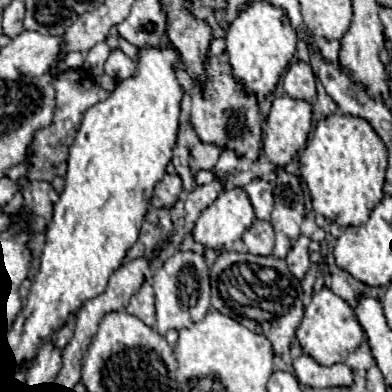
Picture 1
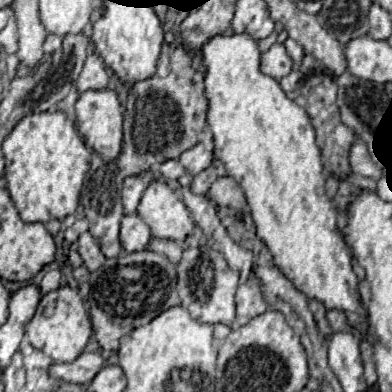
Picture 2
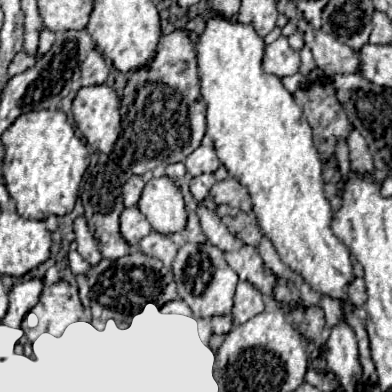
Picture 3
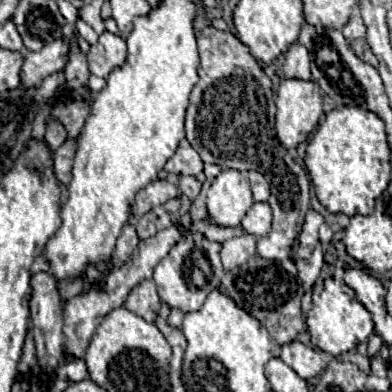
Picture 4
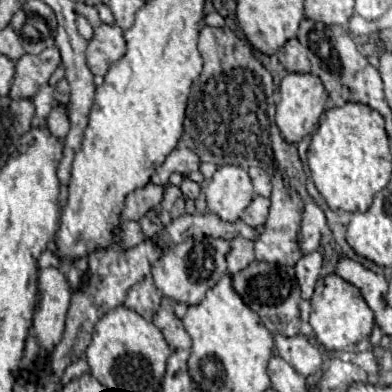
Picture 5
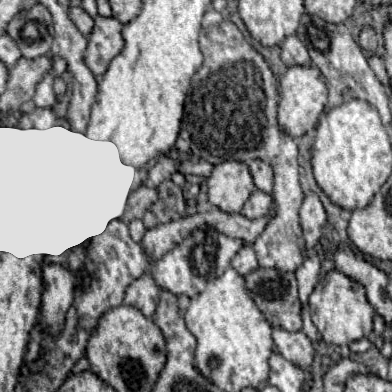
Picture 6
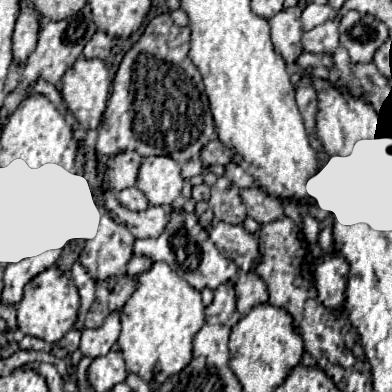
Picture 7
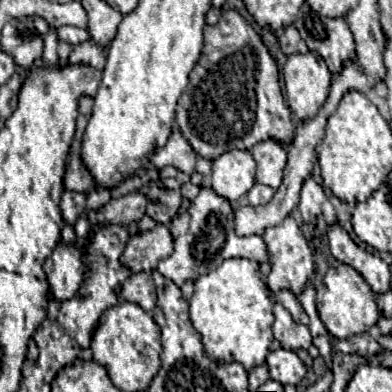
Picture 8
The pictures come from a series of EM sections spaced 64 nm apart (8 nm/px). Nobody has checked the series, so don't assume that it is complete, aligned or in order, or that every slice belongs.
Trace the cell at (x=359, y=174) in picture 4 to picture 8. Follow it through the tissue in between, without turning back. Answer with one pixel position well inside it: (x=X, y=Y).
(x=359, y=151)

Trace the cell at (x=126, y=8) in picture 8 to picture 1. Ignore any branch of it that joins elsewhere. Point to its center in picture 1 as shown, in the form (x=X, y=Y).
(x=145, y=27)

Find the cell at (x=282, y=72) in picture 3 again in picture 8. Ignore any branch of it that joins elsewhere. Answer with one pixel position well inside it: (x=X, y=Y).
(x=103, y=20)

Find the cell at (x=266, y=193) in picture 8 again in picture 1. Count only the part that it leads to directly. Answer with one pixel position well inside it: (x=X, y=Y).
(x=259, y=238)

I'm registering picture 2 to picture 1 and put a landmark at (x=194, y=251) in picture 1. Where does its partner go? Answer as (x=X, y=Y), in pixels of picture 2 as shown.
(x=197, y=251)

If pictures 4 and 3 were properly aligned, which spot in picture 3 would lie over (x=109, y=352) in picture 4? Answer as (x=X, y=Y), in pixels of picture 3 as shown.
(x=282, y=352)

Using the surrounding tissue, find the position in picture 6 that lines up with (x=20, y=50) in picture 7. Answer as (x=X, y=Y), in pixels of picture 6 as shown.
(x=371, y=50)

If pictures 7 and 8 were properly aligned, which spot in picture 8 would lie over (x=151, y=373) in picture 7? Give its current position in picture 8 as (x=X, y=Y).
(x=240, y=373)

